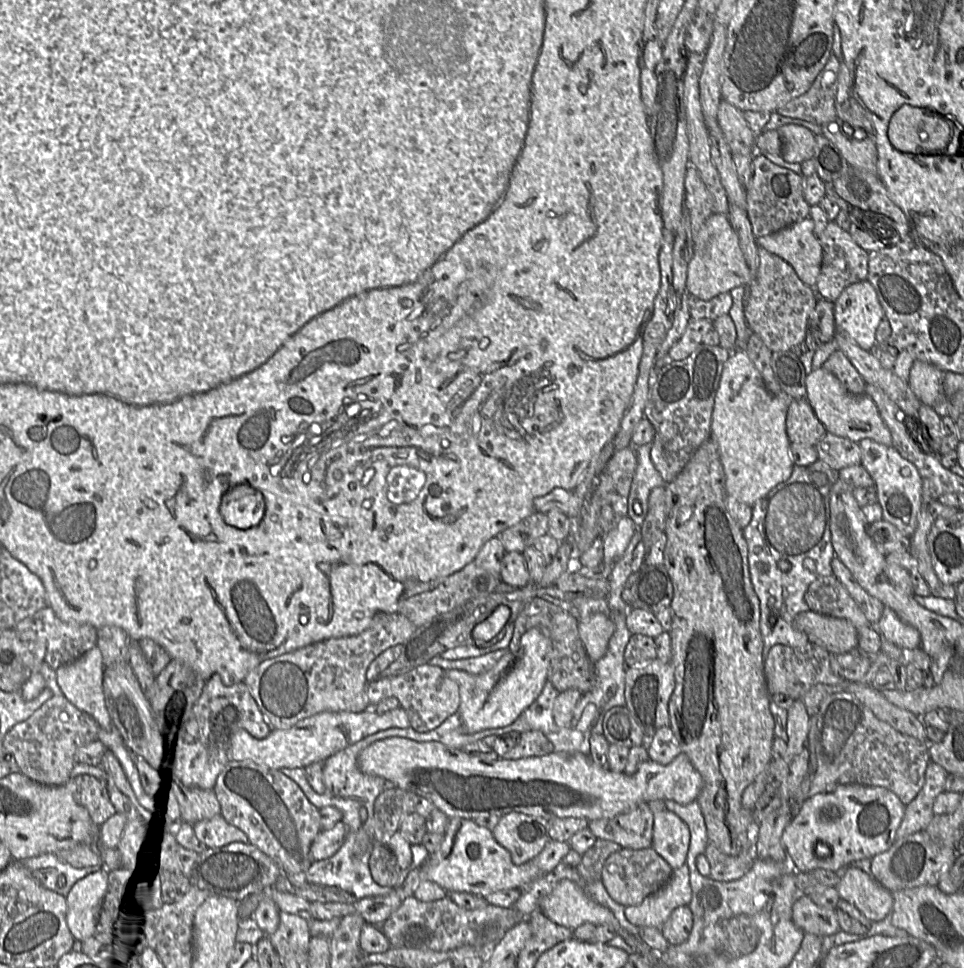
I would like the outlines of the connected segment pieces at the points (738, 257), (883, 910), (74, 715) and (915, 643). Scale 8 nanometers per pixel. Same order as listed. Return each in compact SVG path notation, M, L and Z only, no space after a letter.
M714 213L694 236L694 253L688 267L686 292L701 300L710 300L739 286L748 286L751 272L742 252L739 237L727 215Z
M850 867L837 885L841 899L853 904L873 922L891 913L893 893L879 884L869 873Z
M52 696L28 719L14 725L3 739L3 751L13 756L18 772L46 785L65 785L76 763L76 750L97 739L99 726L64 696Z
M885 607L884 612L876 624L880 636L897 648L915 649L920 645L919 631L901 621L897 614L890 608Z

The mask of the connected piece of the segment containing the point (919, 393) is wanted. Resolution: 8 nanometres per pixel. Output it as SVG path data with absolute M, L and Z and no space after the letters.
M915 360L910 370L908 384L921 403L935 407L945 397L944 375L945 371L936 366Z

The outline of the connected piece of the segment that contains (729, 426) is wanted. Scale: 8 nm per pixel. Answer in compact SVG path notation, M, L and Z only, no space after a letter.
M745 350L731 351L731 356L724 364L715 395L710 437L717 447L723 466L727 495L733 496L752 507L772 488L791 476L795 465L791 457L791 443L786 432L786 415L792 400L781 399L768 392L760 373Z

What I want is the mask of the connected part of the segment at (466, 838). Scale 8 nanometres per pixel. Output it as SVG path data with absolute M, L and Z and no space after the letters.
M450 818L441 846L436 852L430 854L421 867L409 872L403 885L395 887L386 895L366 897L352 904L311 902L310 911L313 918L319 920L358 914L366 924L379 926L391 917L407 897L413 895L423 880L435 882L447 892L465 892L483 897L501 890L522 890L539 877L552 871L570 850L568 842L550 840L535 858L525 864L515 865L510 852L496 841L492 831L477 825L471 819Z

